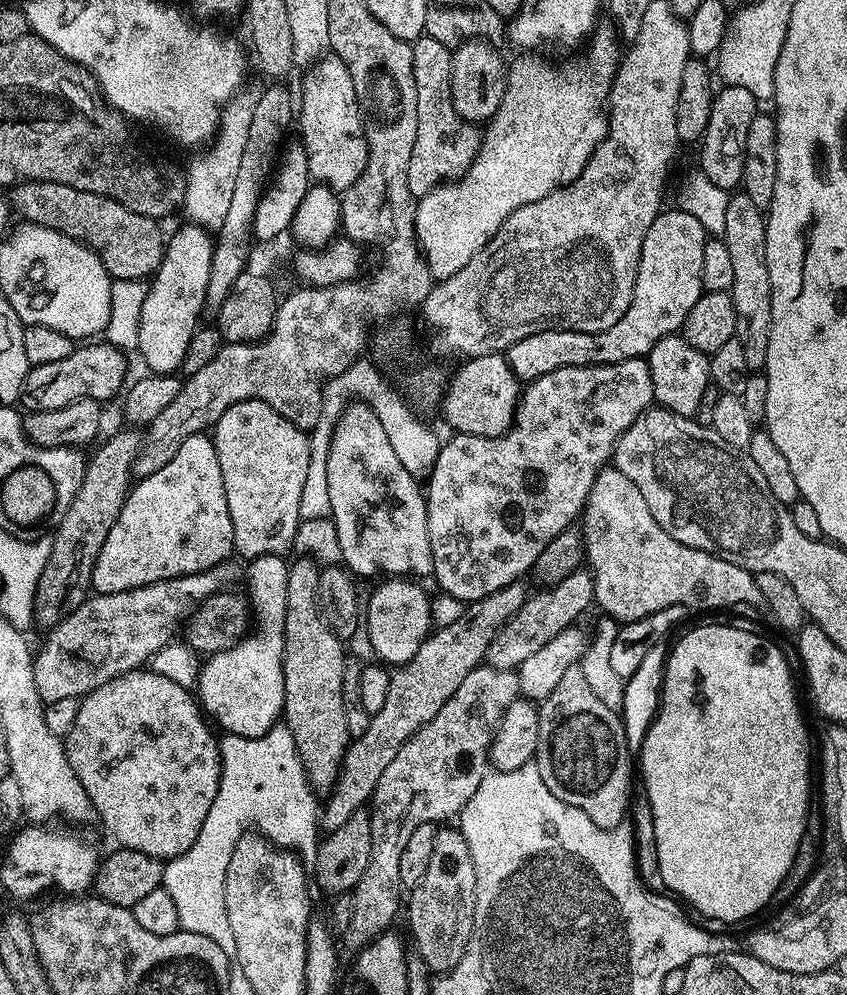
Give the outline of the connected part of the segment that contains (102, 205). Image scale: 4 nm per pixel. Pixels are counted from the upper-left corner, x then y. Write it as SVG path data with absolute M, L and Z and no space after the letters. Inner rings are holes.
M34 180L17 183L11 189L10 204L24 215L30 224L53 228L96 253L113 280L147 281L155 276L164 257L166 232L157 221L138 214L105 196L74 190L61 184L46 184Z

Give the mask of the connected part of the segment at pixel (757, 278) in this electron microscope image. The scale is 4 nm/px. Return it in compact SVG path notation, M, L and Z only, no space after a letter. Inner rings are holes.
M743 190L733 191L729 195L722 238L726 242L726 250L730 250L734 269L731 294L736 315L735 340L742 342L748 369L760 370L766 362L772 325L772 287L770 270L766 270L766 216L761 208L754 206L754 201Z

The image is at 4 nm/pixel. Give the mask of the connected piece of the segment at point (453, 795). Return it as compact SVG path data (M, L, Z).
M481 666L470 670L466 678L462 678L462 686L454 690L452 697L426 722L426 726L419 728L411 738L404 743L402 750L394 754L390 766L378 778L378 786L374 790L370 801L370 863L366 865L366 874L358 878L358 886L353 888L350 895L354 912L350 918L348 931L343 933L342 944L351 950L359 950L368 941L379 936L381 932L393 927L392 919L402 912L402 889L398 878L398 862L402 859L402 850L406 847L406 841L410 834L418 830L423 824L436 824L448 822L451 818L459 817L460 811L470 802L474 790L482 782L489 767L488 747L492 744L492 734L496 731L496 723L500 716L506 712L506 706L514 702L520 696L520 687L515 671L506 668L493 668Z

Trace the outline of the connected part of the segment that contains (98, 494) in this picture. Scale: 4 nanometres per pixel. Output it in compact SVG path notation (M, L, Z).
M136 430L124 431L128 432L114 433L93 456L87 457L78 494L74 494L70 510L66 510L62 522L51 533L50 558L46 558L46 570L42 570L42 578L38 578L32 615L33 621L41 624L44 630L55 628L61 618L74 611L90 595L96 559L98 554L102 554L106 534L110 534L124 499L128 497L134 480L132 467L140 456L141 433Z

